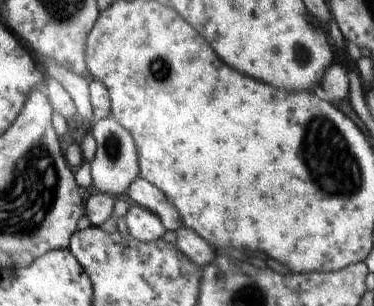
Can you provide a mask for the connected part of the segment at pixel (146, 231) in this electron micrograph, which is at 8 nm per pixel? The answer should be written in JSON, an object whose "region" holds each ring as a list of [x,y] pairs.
{"region":[[[131,203],[124,218],[129,235],[140,242],[151,243],[160,240],[166,232],[159,218],[140,205]]]}

